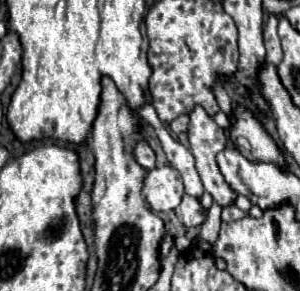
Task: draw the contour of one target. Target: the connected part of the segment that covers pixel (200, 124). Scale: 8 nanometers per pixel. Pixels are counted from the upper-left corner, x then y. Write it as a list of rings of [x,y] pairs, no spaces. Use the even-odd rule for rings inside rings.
[[[197,106],[191,112],[189,144],[191,144],[191,152],[197,162],[197,172],[203,180],[205,190],[213,196],[213,200],[217,200],[221,208],[233,206],[237,194],[225,182],[215,162],[215,156],[219,150],[225,148],[227,138],[225,138],[225,132],[215,124],[211,116],[207,116],[207,112],[201,106]]]

